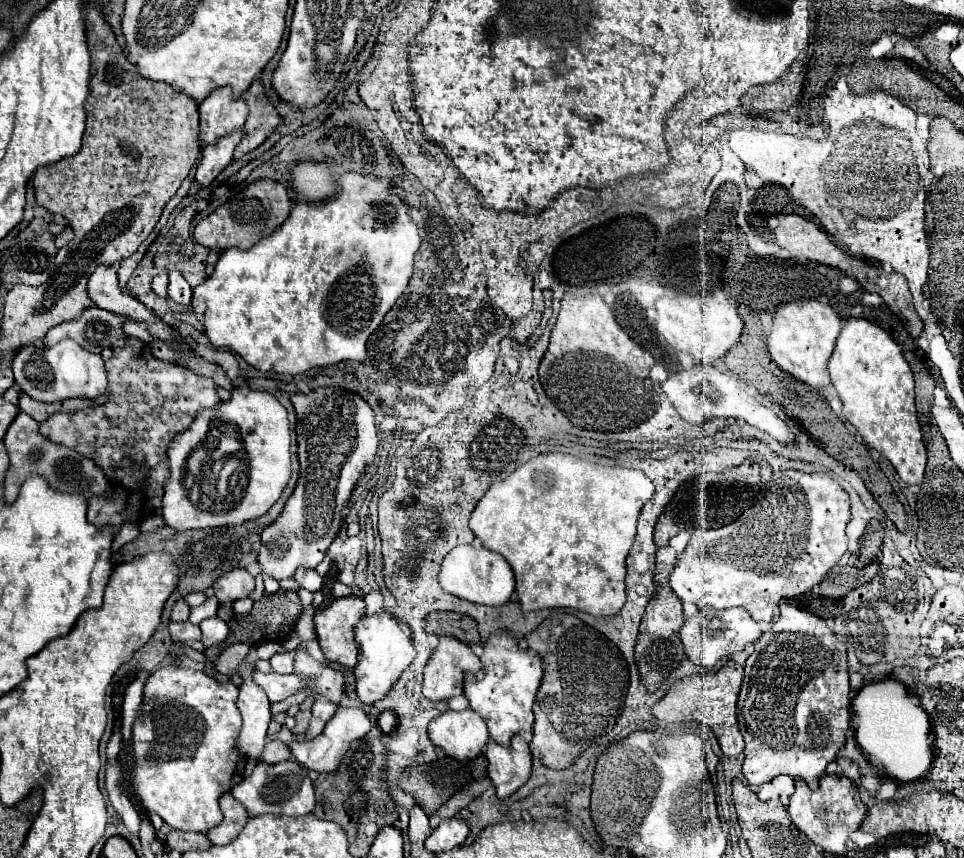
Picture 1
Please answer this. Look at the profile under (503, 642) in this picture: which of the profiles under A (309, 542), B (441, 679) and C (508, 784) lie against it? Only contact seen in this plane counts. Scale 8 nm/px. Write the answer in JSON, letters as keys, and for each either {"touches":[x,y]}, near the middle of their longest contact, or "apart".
{"A":"apart","B":{"touches":[466,673]},"C":{"touches":[505,745]}}

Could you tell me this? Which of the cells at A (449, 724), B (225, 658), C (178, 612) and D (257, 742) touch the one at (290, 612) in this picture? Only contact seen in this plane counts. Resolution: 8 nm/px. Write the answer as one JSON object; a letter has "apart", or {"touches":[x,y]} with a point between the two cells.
{"A":"apart","B":{"touches":[242,642]},"C":"apart","D":{"touches":[267,641]}}

